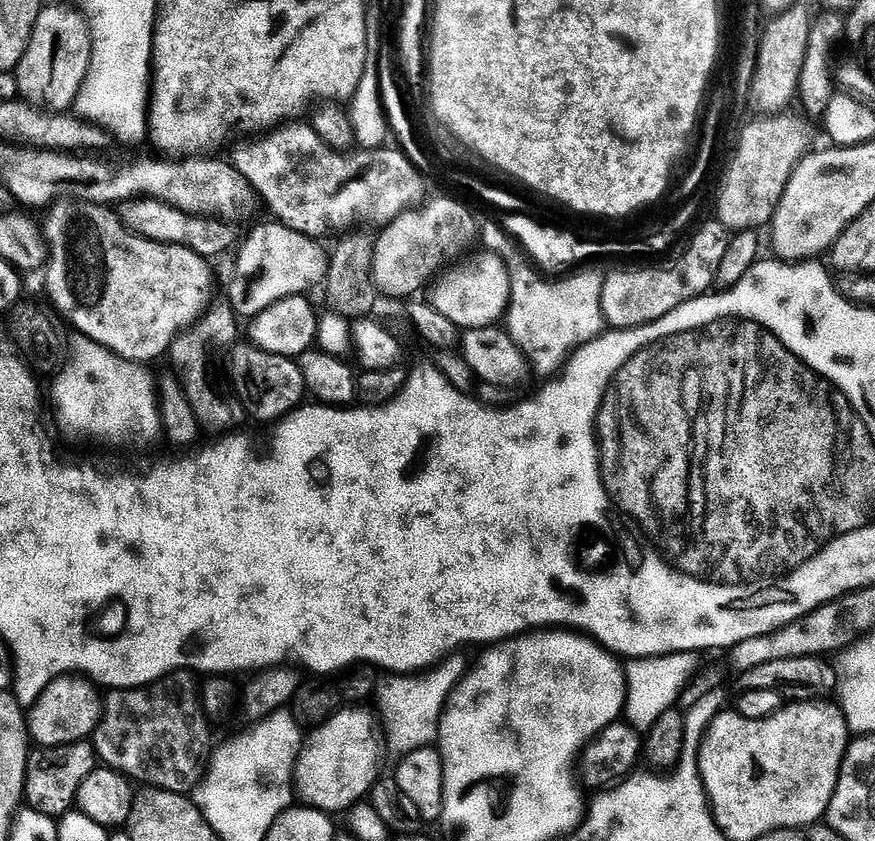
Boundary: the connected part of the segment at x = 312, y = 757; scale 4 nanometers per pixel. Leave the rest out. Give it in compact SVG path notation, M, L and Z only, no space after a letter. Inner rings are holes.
M345 706L311 732L295 769L294 784L299 799L329 814L343 813L363 801L381 775L380 732L376 720L364 706Z

